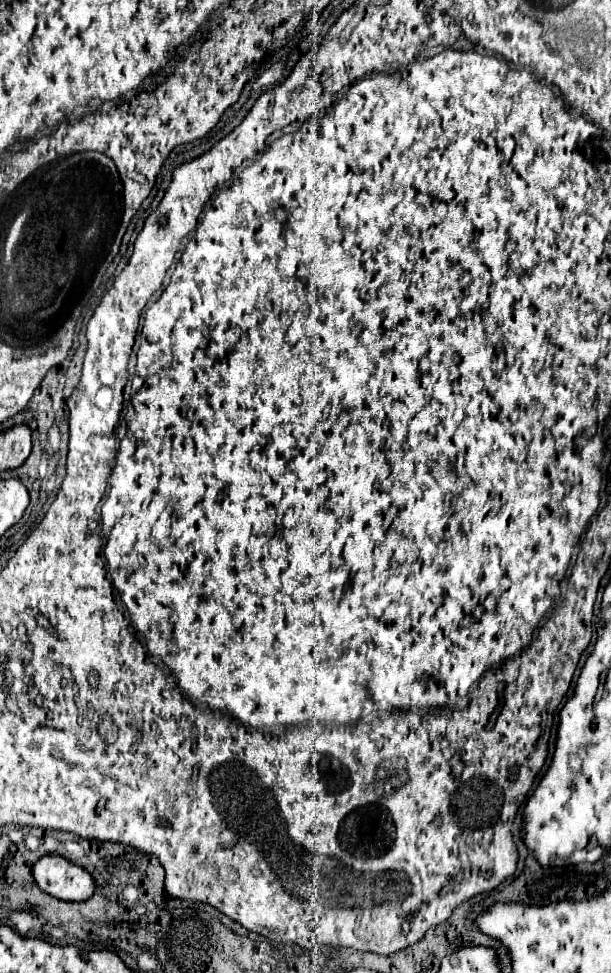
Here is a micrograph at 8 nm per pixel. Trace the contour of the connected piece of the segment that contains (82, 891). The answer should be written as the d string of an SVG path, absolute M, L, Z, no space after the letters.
M46 854L32 864L36 884L58 900L84 902L94 894L92 876L58 854Z

